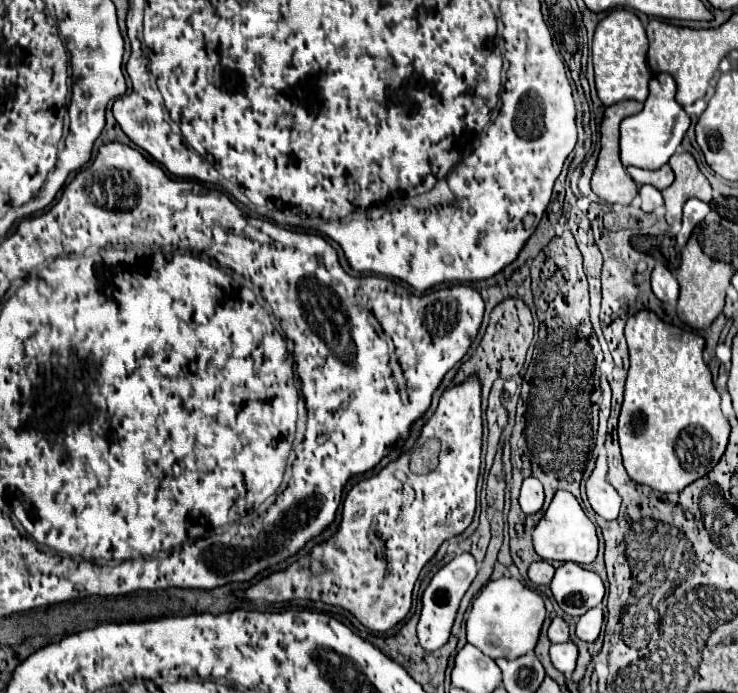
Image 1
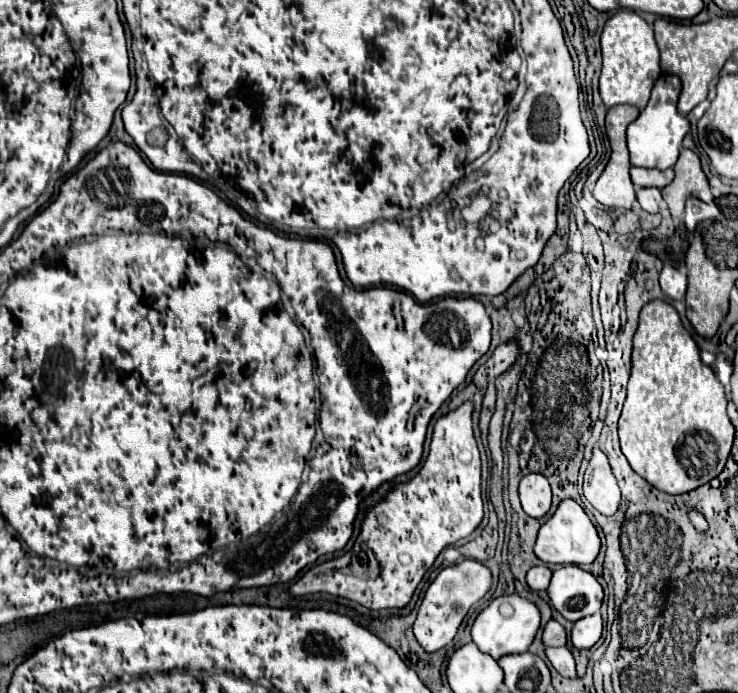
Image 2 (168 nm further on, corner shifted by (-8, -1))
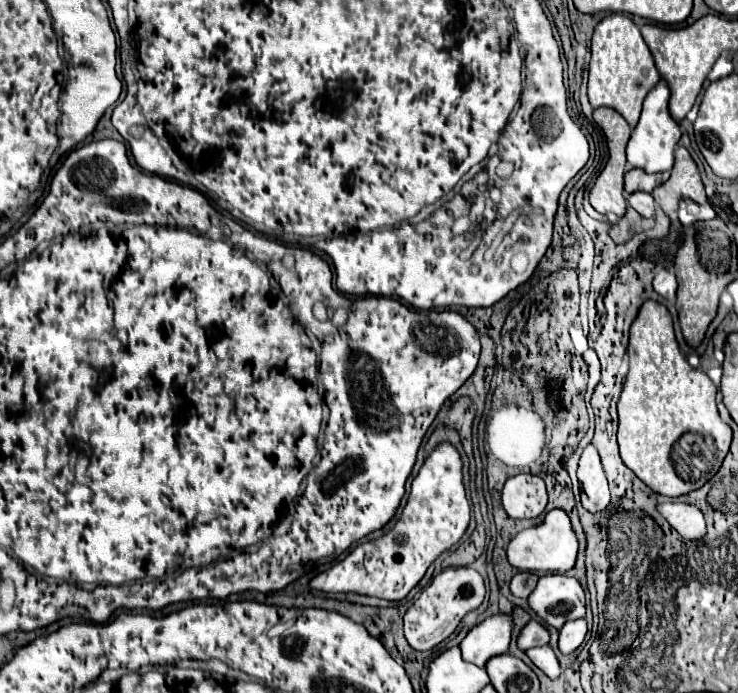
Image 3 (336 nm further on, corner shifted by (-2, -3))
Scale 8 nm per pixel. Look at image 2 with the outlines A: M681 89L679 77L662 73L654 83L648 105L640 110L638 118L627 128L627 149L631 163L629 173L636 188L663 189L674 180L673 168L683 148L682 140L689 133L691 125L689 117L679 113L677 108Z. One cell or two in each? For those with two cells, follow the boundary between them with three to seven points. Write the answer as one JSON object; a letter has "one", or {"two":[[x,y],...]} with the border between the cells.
{"A":{"two":[[631,166],[660,169],[672,168]]}}

